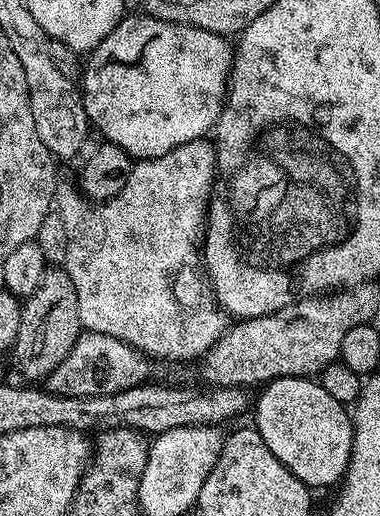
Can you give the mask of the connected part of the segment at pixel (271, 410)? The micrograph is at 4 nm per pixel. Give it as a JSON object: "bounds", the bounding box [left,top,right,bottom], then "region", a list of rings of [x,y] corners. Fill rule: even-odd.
{"bounds":[254,375,354,489],"region":[[[291,375],[274,379],[260,393],[260,400],[254,403],[254,426],[270,453],[309,489],[335,488],[347,474],[348,462],[352,459],[354,419],[349,408],[334,401],[312,377]]]}

